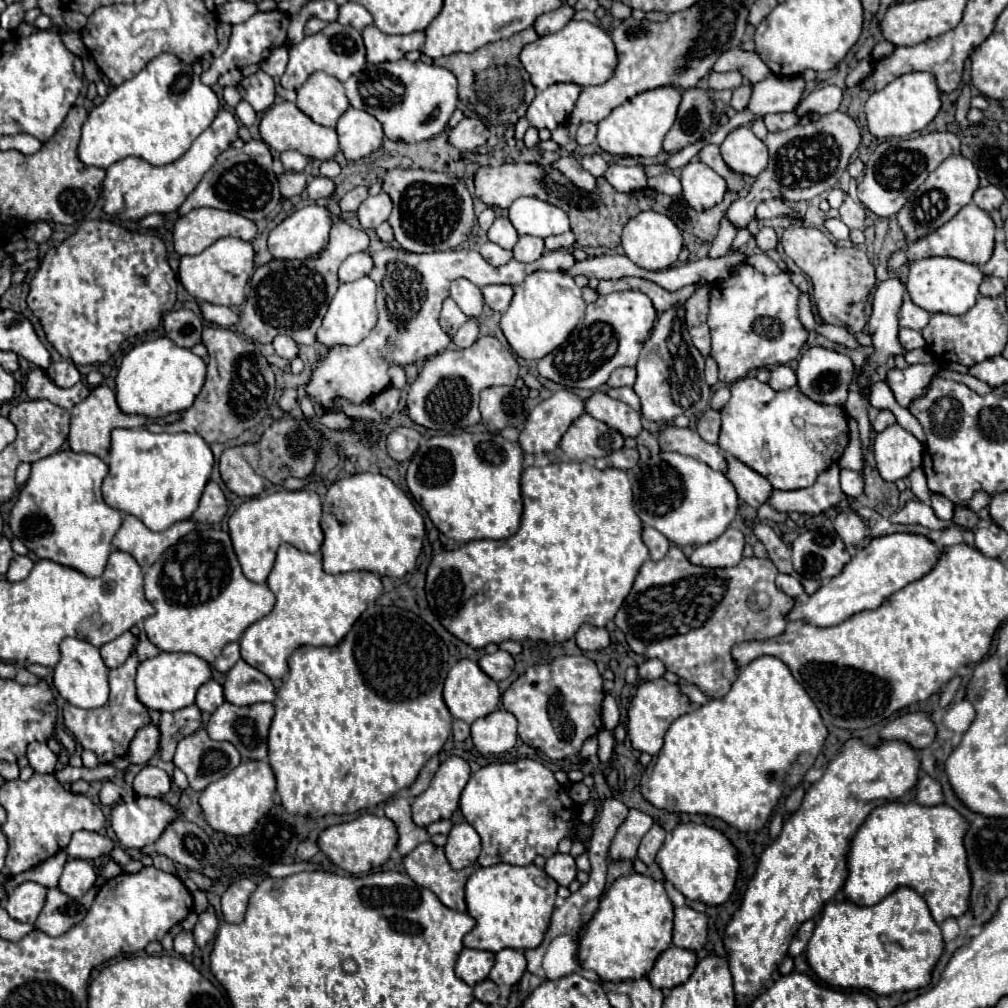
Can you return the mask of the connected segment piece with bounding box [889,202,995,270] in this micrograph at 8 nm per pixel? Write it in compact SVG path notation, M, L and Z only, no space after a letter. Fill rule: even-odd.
M971 202L971 204L963 206L953 220L943 224L933 234L927 234L925 238L921 238L917 242L911 242L907 250L895 252L889 258L889 268L895 270L905 262L915 262L915 260L929 258L929 256L951 256L951 258L957 258L957 260L963 260L963 262L969 262L969 264L983 266L983 264L987 264L987 260L993 254L993 244L995 244L993 236L995 236L995 224L993 224L991 216Z

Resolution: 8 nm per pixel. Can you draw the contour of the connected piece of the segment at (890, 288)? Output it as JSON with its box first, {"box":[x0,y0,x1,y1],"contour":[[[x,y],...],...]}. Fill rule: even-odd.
{"box":[869,278,907,372],"contour":[[[889,278],[881,282],[873,296],[873,314],[869,320],[869,332],[873,338],[875,354],[869,362],[869,372],[873,366],[889,356],[904,354],[907,351],[899,344],[899,322],[897,314],[903,304],[905,282],[899,278]]]}

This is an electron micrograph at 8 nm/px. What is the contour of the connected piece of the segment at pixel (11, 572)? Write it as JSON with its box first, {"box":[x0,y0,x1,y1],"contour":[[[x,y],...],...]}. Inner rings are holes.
{"box":[7,554,35,582],"contour":[[[19,554],[13,556],[11,566],[7,570],[7,580],[9,582],[21,582],[21,580],[25,580],[29,576],[29,572],[31,572],[33,566],[35,564],[33,564],[33,560],[29,556],[19,556]]]}

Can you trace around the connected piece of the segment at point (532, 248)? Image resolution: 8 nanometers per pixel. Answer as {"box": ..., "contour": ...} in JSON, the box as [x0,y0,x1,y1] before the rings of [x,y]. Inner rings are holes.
{"box":[513,236,545,262],"contour":[[[521,236],[519,242],[513,246],[513,258],[519,262],[533,262],[537,260],[545,250],[543,238],[537,236]]]}

